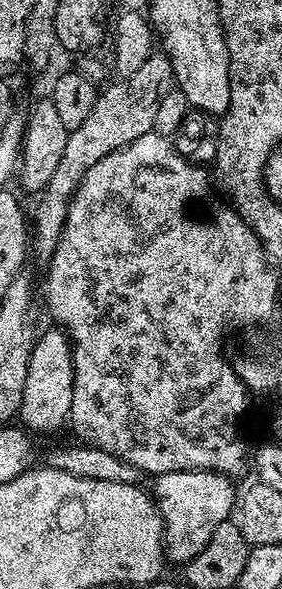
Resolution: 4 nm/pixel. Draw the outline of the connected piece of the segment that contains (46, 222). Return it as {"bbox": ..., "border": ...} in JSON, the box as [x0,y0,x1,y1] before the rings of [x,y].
{"bbox":[29,53,174,263],"border":[[[154,53],[137,69],[137,71],[120,78],[119,82],[100,92],[93,103],[93,111],[89,111],[85,123],[81,127],[70,130],[65,143],[65,151],[61,155],[61,163],[57,163],[57,171],[53,171],[53,179],[38,194],[35,205],[35,223],[33,219],[33,236],[29,245],[43,263],[50,262],[57,251],[57,243],[63,238],[65,219],[69,215],[71,200],[75,198],[81,179],[93,167],[93,163],[101,163],[105,155],[133,143],[133,139],[141,139],[141,135],[152,132],[155,128],[153,118],[157,115],[157,103],[161,103],[164,93],[172,88],[174,73],[171,61],[166,54]]]}

